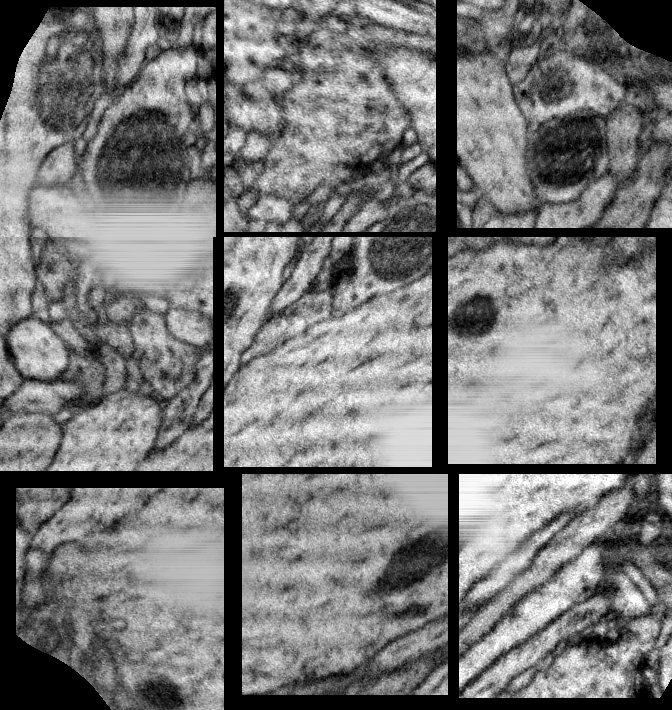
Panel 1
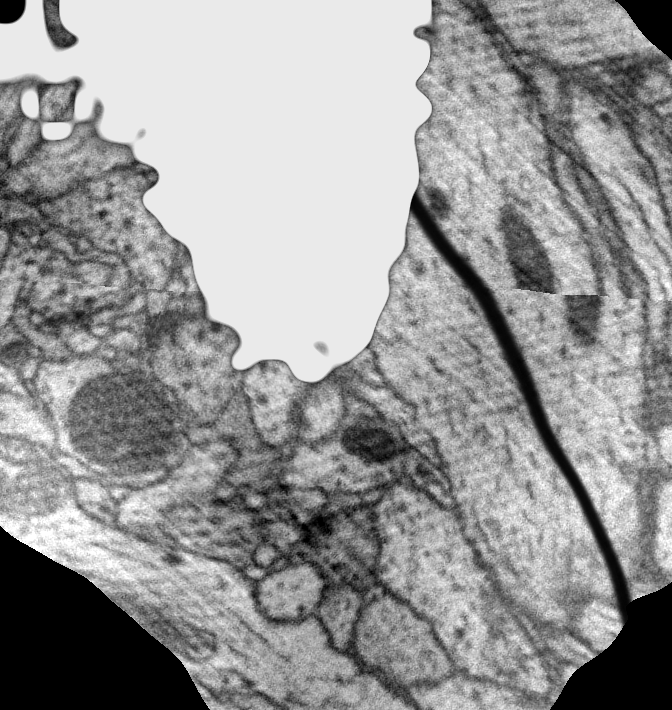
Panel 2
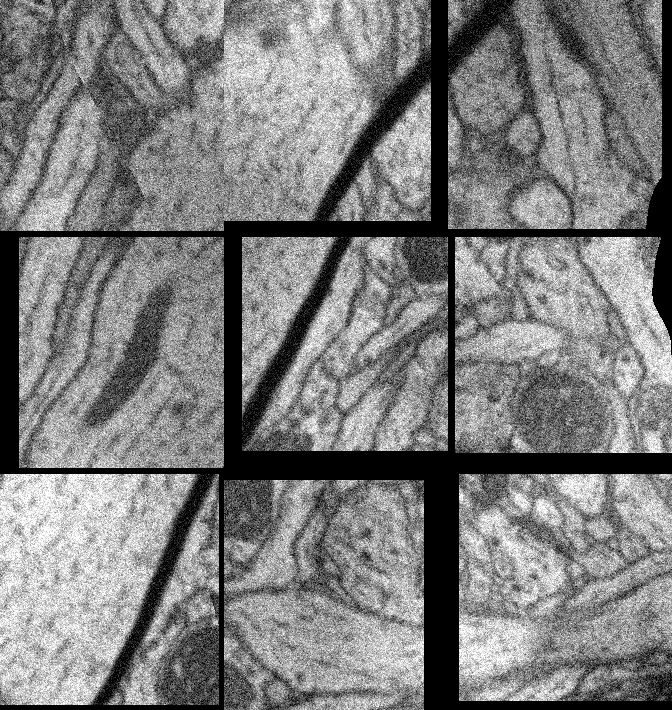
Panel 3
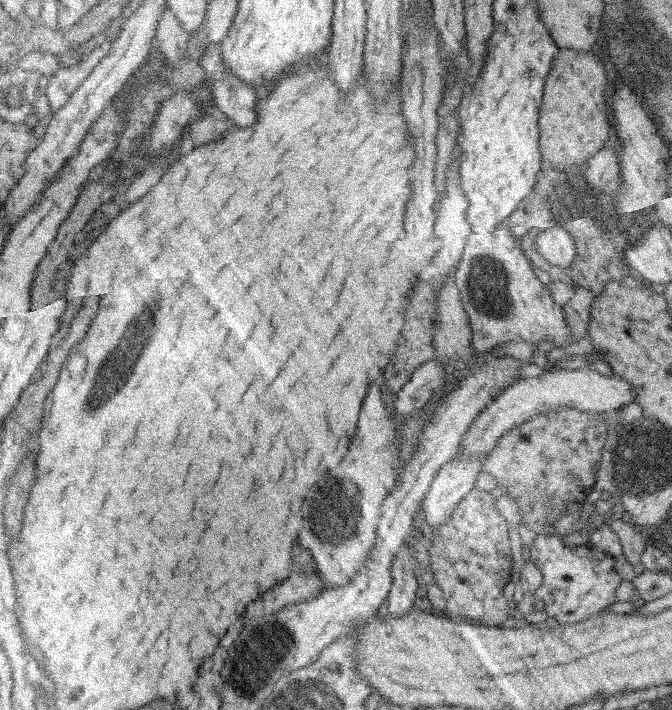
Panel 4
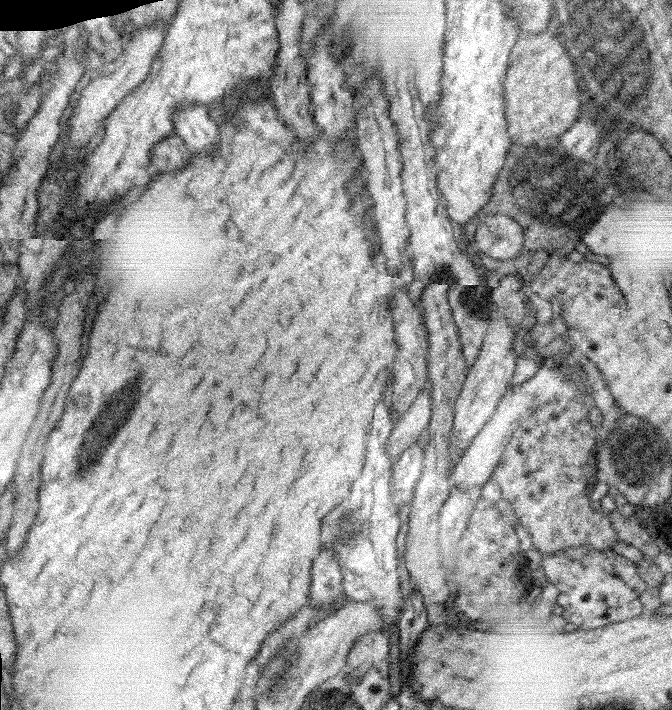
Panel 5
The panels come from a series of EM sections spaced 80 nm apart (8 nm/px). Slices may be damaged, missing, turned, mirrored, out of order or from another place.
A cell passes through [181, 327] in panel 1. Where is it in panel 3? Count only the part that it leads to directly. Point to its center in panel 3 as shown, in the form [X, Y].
[412, 316]

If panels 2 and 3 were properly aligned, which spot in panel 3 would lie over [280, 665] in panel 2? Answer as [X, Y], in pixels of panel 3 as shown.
[586, 160]

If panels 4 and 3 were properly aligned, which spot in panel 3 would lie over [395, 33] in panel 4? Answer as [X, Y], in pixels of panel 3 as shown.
[330, 11]

